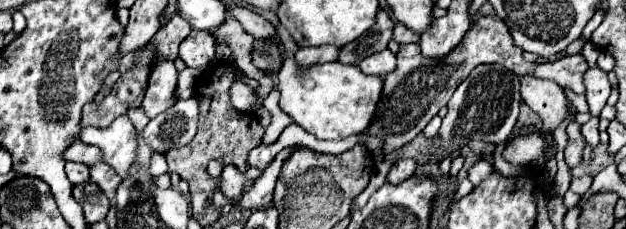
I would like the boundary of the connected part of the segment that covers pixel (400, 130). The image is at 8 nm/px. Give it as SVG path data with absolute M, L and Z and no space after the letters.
M480 17L472 29L466 33L458 49L450 53L450 57L440 59L428 59L422 57L418 43L412 45L400 45L400 51L396 53L398 57L398 67L386 75L384 79L384 91L382 91L382 101L378 103L378 113L366 131L368 135L378 135L384 139L384 153L392 153L394 149L400 149L402 145L410 143L426 125L428 121L444 107L454 89L470 75L470 71L480 65L480 63L498 63L510 69L512 73L526 77L538 77L538 79L550 79L556 81L560 87L568 87L578 95L584 95L584 85L582 85L582 73L588 69L586 59L576 53L576 55L566 55L560 61L548 61L548 63L528 63L522 57L522 49L518 49L510 37L510 31L506 25L500 21L500 17Z

